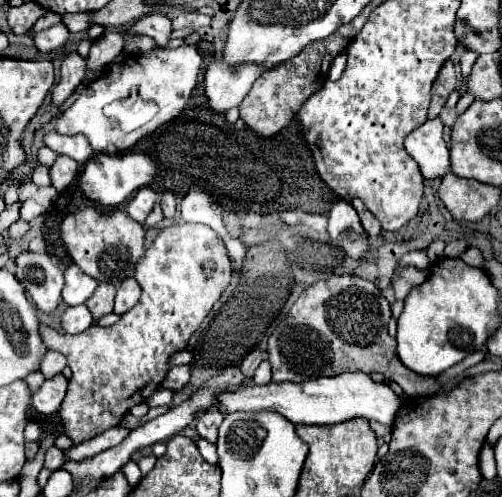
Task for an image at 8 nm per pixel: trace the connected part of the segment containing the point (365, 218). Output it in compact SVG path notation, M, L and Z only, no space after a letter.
M353 200L351 204L353 204L353 208L355 208L357 214L359 214L359 218L361 218L361 226L365 228L365 232L369 234L369 238L379 236L382 231L381 224L379 220L367 210L367 206L365 206L361 200Z

